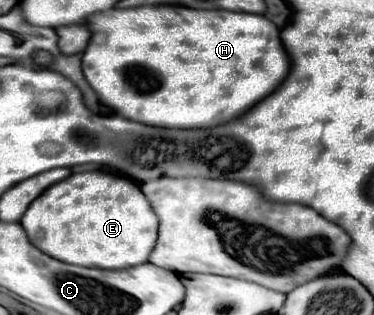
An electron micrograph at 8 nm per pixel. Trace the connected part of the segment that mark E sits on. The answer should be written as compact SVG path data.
M110 171L72 173L68 179L48 187L38 199L34 199L34 203L30 203L30 209L22 217L22 227L26 229L30 243L46 255L72 265L100 269L128 269L146 263L158 237L158 217L142 195L140 185Z

